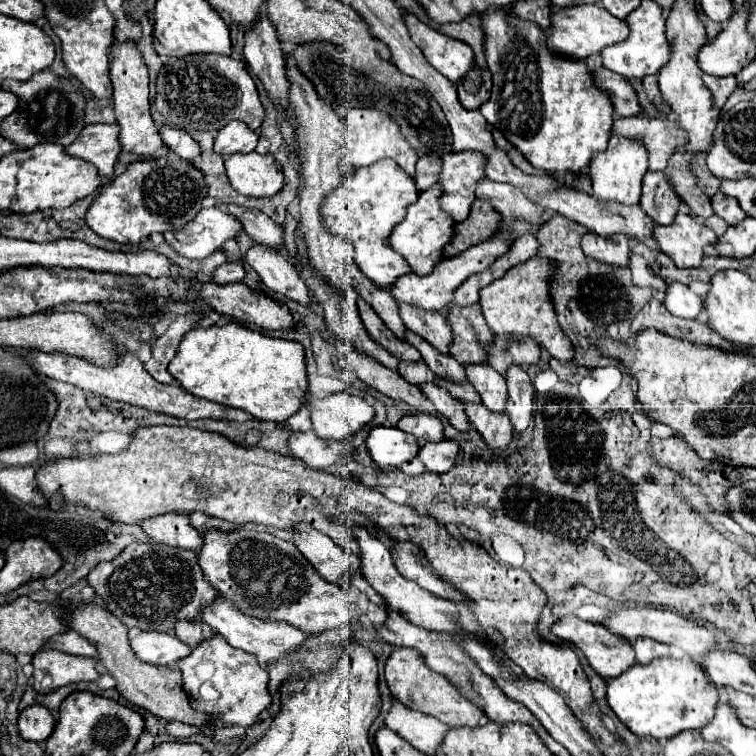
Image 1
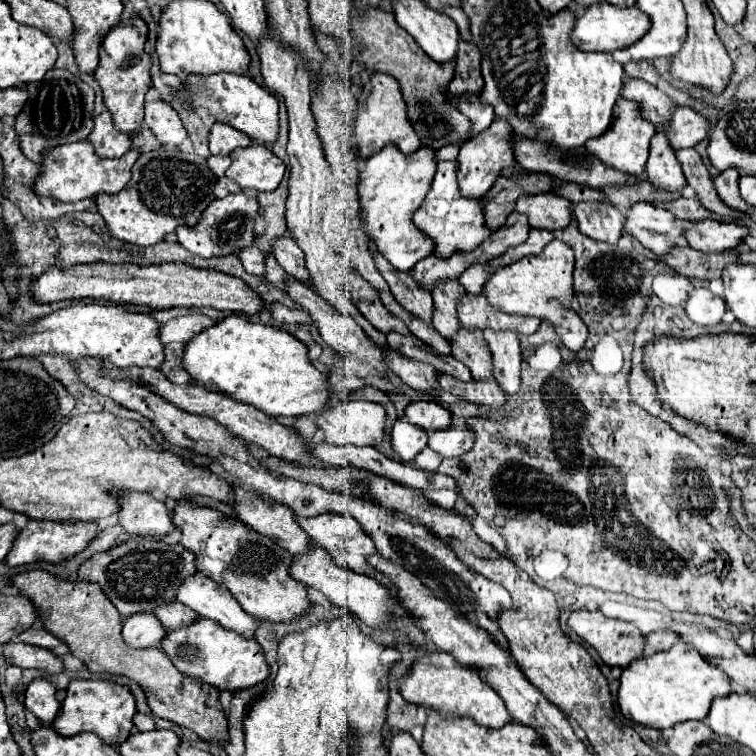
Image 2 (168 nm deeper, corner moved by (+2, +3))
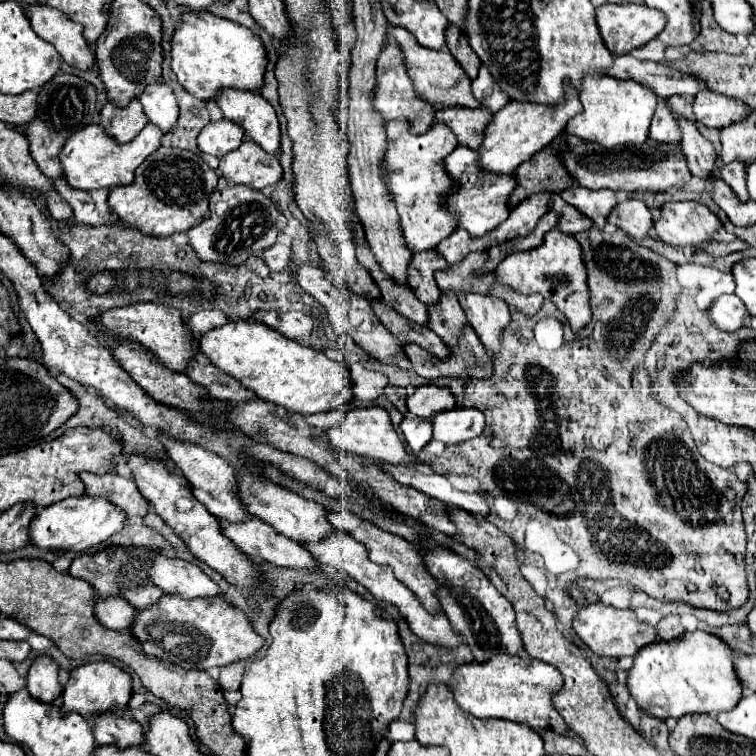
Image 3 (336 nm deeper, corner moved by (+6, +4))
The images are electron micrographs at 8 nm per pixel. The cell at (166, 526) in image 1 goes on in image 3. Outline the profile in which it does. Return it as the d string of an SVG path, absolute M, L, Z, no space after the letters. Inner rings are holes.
M80 473L80 481L84 483L84 489L88 495L100 495L118 505L130 519L144 517L148 513L148 501L138 491L136 483L132 479L126 479L118 473Z

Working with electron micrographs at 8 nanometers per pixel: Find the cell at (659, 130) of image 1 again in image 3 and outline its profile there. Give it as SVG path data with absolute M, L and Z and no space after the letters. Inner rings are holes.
M700 91L694 99L694 115L706 127L722 129L748 117L748 107L744 101L736 101L734 97L724 97L722 93L712 91Z

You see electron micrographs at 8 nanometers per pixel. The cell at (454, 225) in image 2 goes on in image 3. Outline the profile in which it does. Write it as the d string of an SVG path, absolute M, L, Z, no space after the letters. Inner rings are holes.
M464 145L456 147L446 157L446 169L456 181L454 185L458 185L456 191L446 199L446 207L450 213L458 215L460 227L464 227L472 237L482 237L508 219L508 193L512 193L512 175L480 173L480 159L476 157L476 151L464 149Z

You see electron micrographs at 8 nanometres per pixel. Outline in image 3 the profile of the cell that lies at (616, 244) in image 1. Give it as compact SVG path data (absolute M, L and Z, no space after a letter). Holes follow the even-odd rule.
M580 185L564 189L564 193L560 193L560 197L566 203L574 205L578 211L582 211L586 217L590 217L594 221L594 227L598 227L598 229L602 229L606 225L608 213L618 203L614 191L610 191L610 189L590 191L590 189L584 189Z

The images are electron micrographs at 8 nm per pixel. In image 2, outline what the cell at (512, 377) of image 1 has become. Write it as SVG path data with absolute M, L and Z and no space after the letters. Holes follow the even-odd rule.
M484 330L484 338L494 358L494 378L500 388L514 398L522 382L522 352L520 340L514 332Z

